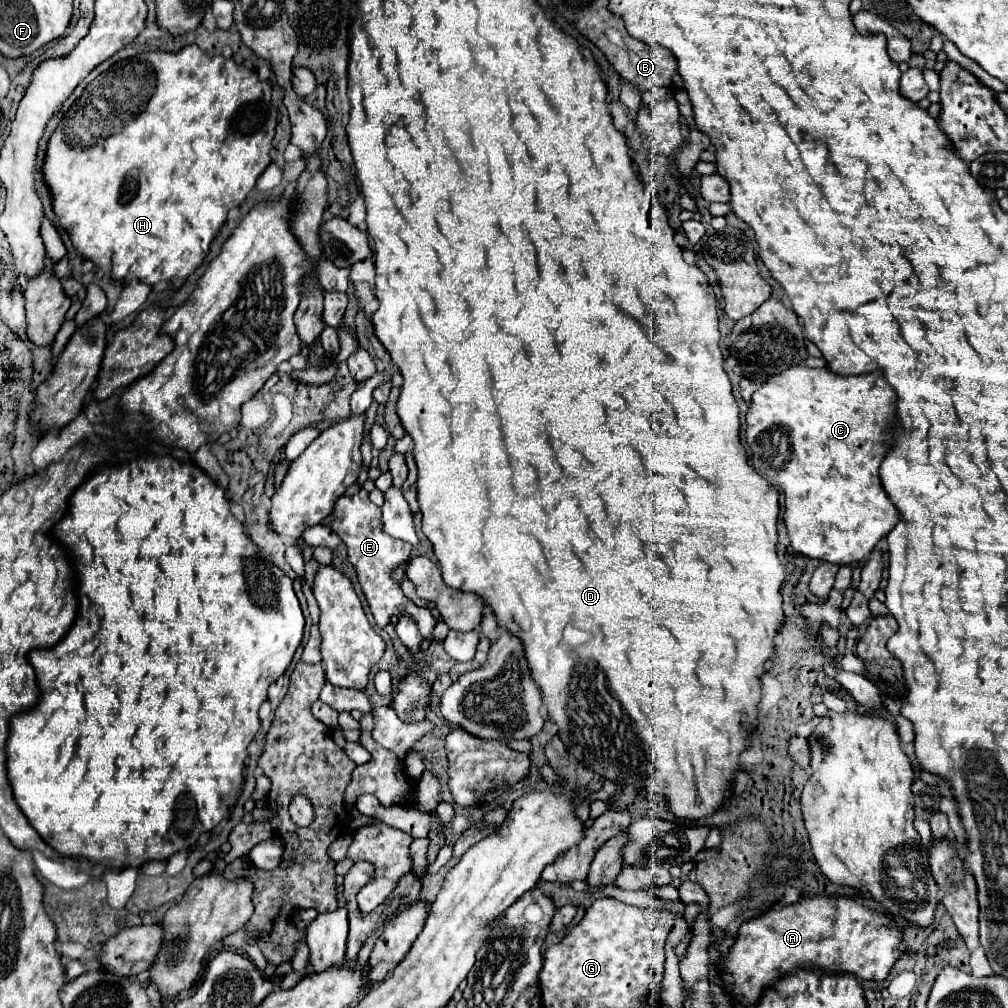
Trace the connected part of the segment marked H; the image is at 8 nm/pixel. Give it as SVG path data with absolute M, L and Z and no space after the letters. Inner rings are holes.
M187 45L179 53L163 53L163 51L149 51L135 55L131 59L123 59L115 63L109 71L101 73L97 79L93 79L77 99L77 103L71 105L71 109L63 115L61 123L53 131L47 143L45 161L41 167L43 183L51 195L53 213L59 221L59 225L69 233L75 251L85 259L117 281L131 281L137 279L147 285L155 285L159 281L169 281L173 289L179 289L183 281L195 271L195 267L203 261L203 257L209 251L209 243L225 223L225 215L229 209L241 205L241 201L247 197L247 193L255 187L257 177L265 171L269 165L269 151L271 141L275 137L277 127L277 111L271 105L271 83L259 81L255 71L249 71L241 65L237 65L233 59L225 59L221 55L209 57L201 53L197 45ZM131 171L137 173L137 177L131 175Z

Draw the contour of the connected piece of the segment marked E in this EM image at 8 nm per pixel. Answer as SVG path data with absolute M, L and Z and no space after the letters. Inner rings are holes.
M361 489L357 495L353 497L341 497L335 503L335 511L333 511L333 521L329 525L329 529L333 533L337 533L341 537L341 541L347 547L347 559L349 563L355 567L359 585L365 593L365 599L371 607L373 619L380 628L385 628L391 621L391 617L399 617L399 615L407 615L415 621L417 629L421 631L423 637L429 637L431 629L435 627L435 619L431 615L431 611L427 607L417 607L411 599L407 599L399 587L399 583L393 581L391 573L397 565L407 563L411 559L411 545L389 537L383 531L383 523L381 523L381 509L369 501L369 495L365 489Z

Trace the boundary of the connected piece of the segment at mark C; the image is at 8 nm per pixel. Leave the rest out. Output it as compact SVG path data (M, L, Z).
M795 365L789 367L773 377L769 377L761 389L757 389L751 395L749 401L749 411L745 415L747 419L747 443L751 447L753 453L753 467L765 475L771 483L779 485L781 489L785 487L785 525L789 531L789 539L791 539L791 547L811 559L819 559L819 561L827 561L827 563L835 563L835 565L855 565L855 563L863 563L869 559L869 553L873 551L873 547L879 543L879 539L883 539L893 525L897 525L897 511L893 509L893 503L889 503L889 499L885 497L885 491L881 489L881 481L879 481L879 463L883 461L883 455L887 451L887 443L889 443L889 429L893 427L893 417L895 417L895 389L885 381L885 377L881 377L881 373L871 373L871 375L835 375L831 373L827 367L825 369L811 369L805 365Z

